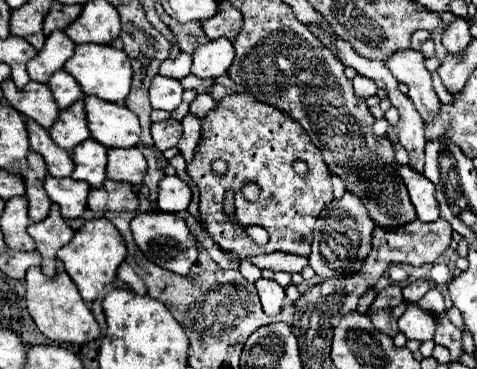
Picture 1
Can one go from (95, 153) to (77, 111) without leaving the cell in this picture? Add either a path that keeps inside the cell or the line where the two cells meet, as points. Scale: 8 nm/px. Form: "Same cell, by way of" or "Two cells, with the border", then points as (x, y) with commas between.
Two cells, with the border (71, 153), (73, 152), (73, 149), (76, 146), (78, 146), (78, 144), (81, 144), (82, 142), (84, 142), (84, 140), (87, 140), (91, 137)

